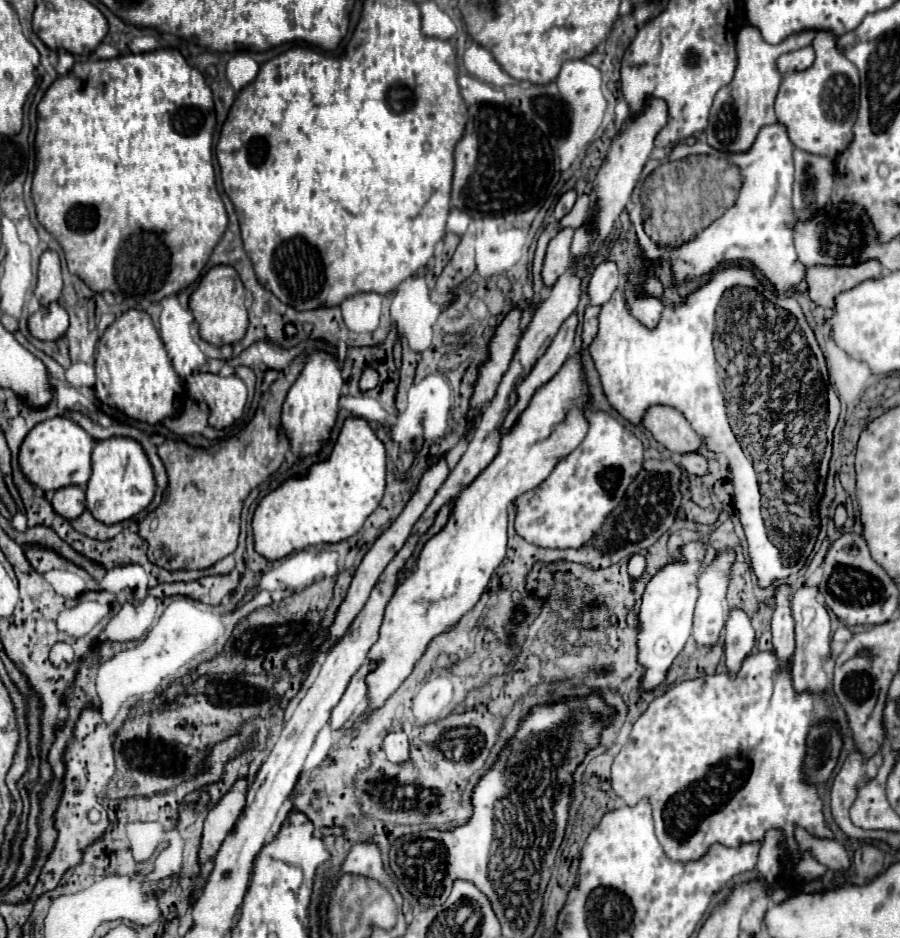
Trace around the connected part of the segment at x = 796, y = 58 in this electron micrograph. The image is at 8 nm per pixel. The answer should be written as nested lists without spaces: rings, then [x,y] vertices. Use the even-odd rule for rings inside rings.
[[[806,46],[788,54],[782,54],[778,58],[780,72],[794,72],[794,70],[806,70],[814,62],[814,48]]]

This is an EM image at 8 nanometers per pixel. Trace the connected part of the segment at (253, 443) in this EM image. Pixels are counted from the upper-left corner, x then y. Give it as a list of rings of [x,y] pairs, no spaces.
[[[298,356],[284,372],[280,372],[278,380],[270,386],[268,396],[260,400],[260,406],[250,420],[250,424],[234,438],[224,442],[222,446],[212,446],[208,450],[202,448],[190,448],[182,440],[168,440],[162,446],[158,446],[158,456],[166,466],[168,472],[168,488],[166,496],[162,498],[160,506],[150,512],[140,524],[138,534],[148,542],[148,560],[164,570],[202,570],[214,566],[224,556],[232,554],[238,546],[238,534],[240,534],[240,512],[246,496],[252,488],[266,482],[284,462],[284,456],[290,448],[288,438],[280,426],[280,408],[282,402],[298,378],[304,364],[304,356]]]

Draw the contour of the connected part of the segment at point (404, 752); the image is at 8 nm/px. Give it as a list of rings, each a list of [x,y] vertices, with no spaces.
[[[402,730],[390,732],[382,742],[382,750],[384,750],[386,758],[392,762],[408,760],[408,738],[406,738],[406,734]]]

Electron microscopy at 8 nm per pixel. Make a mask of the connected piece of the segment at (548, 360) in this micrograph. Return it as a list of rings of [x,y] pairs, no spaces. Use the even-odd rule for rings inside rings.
[[[576,314],[566,318],[566,322],[560,326],[558,334],[554,336],[554,340],[548,346],[548,350],[544,352],[544,356],[534,364],[532,372],[524,378],[524,384],[520,384],[520,400],[516,402],[516,408],[512,408],[512,412],[508,412],[508,420],[504,420],[504,434],[508,432],[508,428],[512,428],[512,424],[516,422],[516,416],[528,406],[528,400],[532,398],[532,394],[542,384],[546,384],[562,368],[566,358],[572,354],[576,326],[578,326]]]

